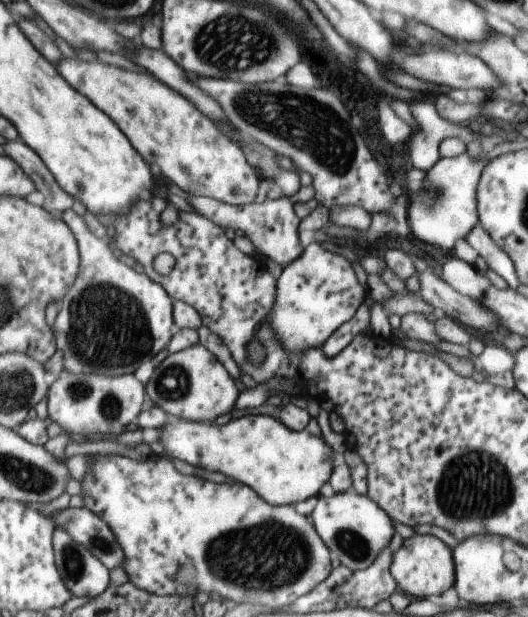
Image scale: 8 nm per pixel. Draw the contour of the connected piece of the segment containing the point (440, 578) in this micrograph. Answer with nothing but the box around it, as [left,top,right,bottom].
[392,535,456,597]

